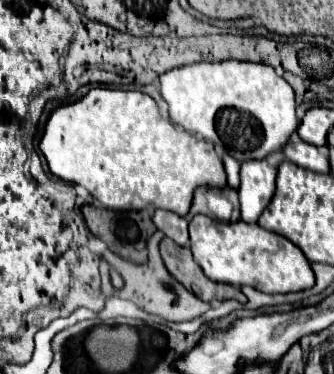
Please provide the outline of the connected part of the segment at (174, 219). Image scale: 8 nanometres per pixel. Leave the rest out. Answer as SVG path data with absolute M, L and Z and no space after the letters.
M156 209L152 215L156 229L160 229L166 237L170 237L178 245L188 245L188 221L172 211Z

